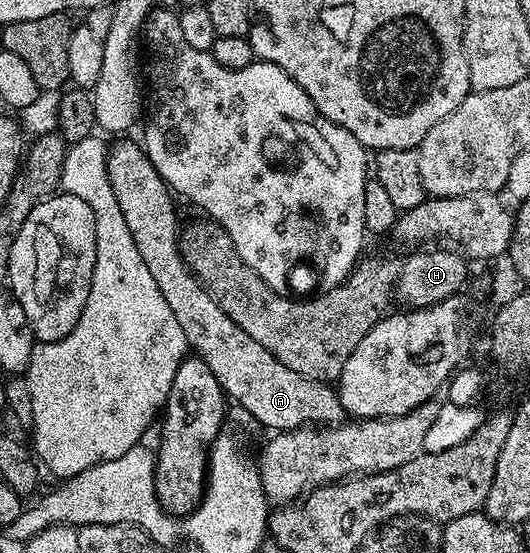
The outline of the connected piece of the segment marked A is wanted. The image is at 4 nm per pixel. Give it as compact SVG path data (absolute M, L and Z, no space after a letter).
M118 138L115 144L109 145L106 153L106 169L108 170L108 182L112 186L112 194L116 194L116 202L120 202L120 214L124 214L124 223L128 225L128 230L132 233L132 242L136 242L136 250L140 250L140 258L144 258L144 266L148 266L148 270L152 274L152 279L156 281L156 286L160 286L160 294L164 294L164 302L168 302L168 307L172 309L172 314L176 314L176 322L180 322L180 330L184 330L184 338L187 345L192 349L193 355L198 356L208 364L212 374L216 376L216 380L222 387L222 391L229 397L235 405L243 407L251 414L254 422L262 423L264 427L270 428L274 432L290 432L293 428L305 428L310 426L333 426L343 423L344 409L341 402L338 401L337 391L329 383L321 380L309 380L304 378L304 374L296 374L296 370L288 370L288 366L284 366L284 362L280 362L272 354L268 354L268 350L264 350L264 346L260 346L260 342L255 342L252 338L248 338L248 334L244 334L244 330L240 330L240 326L236 326L236 322L232 322L232 318L228 318L228 314L224 314L224 310L220 310L220 306L216 306L216 302L212 298L212 294L208 294L208 290L202 288L202 283L190 271L190 265L187 257L178 249L178 214L174 210L175 197L172 190L164 182L164 178L160 178L160 174L156 170L156 166L152 166L152 162L146 156L145 147L141 143L126 140L130 138Z

